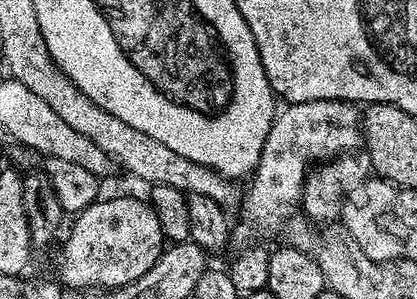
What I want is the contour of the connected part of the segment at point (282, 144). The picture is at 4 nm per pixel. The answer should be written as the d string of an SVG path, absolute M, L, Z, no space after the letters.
M319 99L281 106L270 125L270 133L266 133L266 145L262 147L253 183L245 197L243 194L241 227L235 228L235 242L248 245L255 240L252 239L255 235L272 235L284 222L285 226L301 206L304 180L310 168L338 155L355 152L361 143L362 111L357 104L344 99Z

